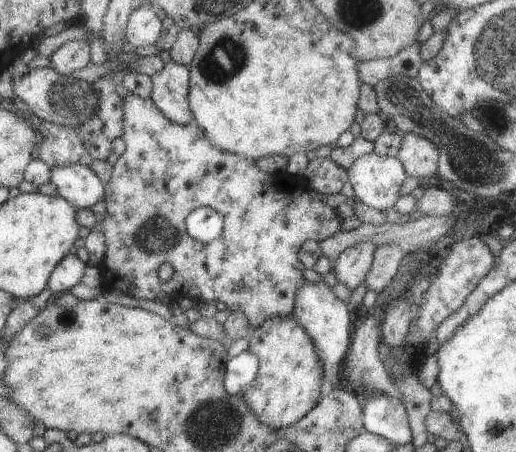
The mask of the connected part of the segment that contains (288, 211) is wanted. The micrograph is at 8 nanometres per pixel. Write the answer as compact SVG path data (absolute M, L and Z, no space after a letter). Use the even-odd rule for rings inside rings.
M134 93L125 96L122 101L124 122L122 137L125 141L126 149L115 163L111 180L105 186L104 200L105 204L107 204L105 216L103 216L101 222L97 222L97 214L92 212L90 208L77 209L77 212L75 212L80 226L87 226L89 230L92 230L95 226L99 226L105 237L104 242L107 250L105 250L105 255L99 265L104 291L118 290L122 294L139 298L139 300L169 298L173 301L178 301L183 298L196 298L197 302L223 302L228 306L227 314L233 312L245 314L245 318L249 320L249 326L251 326L252 330L257 328L262 322L265 322L265 320L269 320L269 318L277 318L277 316L279 318L287 318L287 316L292 316L293 308L295 308L295 298L297 298L297 290L306 282L305 276L301 273L304 266L297 259L297 252L301 244L306 240L322 241L340 230L343 219L337 215L337 210L325 204L322 194L317 189L314 189L305 179L294 178L291 175L287 175L285 171L279 173L263 172L253 159L215 148L213 142L203 134L203 130L199 130L199 126L195 120L186 125L171 122L153 104L151 98L142 98ZM208 204L211 204L217 212L222 214L223 228L217 238L213 238L209 242L199 242L187 234L186 220L193 210Z

